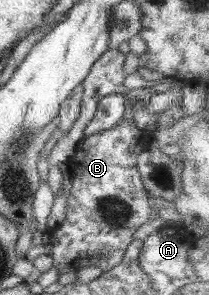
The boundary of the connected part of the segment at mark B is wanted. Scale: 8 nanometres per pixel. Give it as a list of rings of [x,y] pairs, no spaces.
[[[123,118],[110,129],[83,135],[80,148],[67,161],[73,183],[66,224],[48,231],[54,235],[50,256],[62,273],[84,266],[99,266],[103,272],[114,268],[124,258],[132,234],[155,216],[137,167],[138,155],[151,146],[150,133]]]

